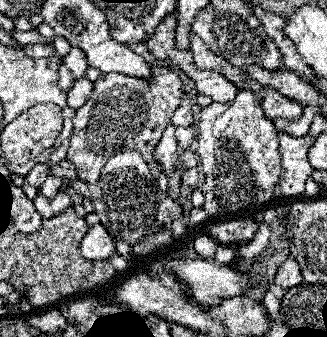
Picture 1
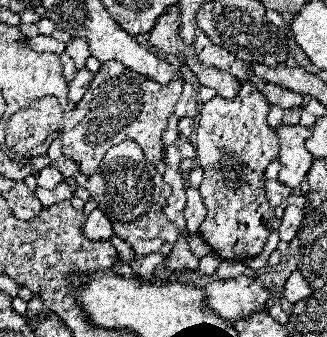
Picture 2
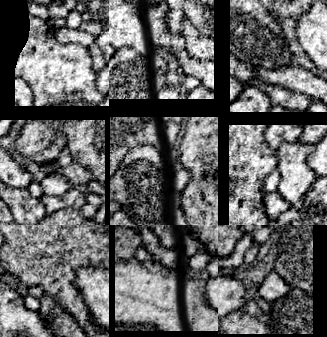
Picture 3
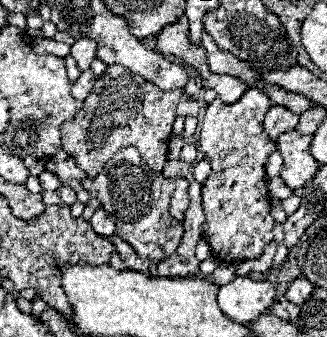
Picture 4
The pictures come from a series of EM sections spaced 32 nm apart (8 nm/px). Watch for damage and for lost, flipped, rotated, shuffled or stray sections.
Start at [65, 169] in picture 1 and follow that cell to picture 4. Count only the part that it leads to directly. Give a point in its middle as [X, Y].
[66, 170]

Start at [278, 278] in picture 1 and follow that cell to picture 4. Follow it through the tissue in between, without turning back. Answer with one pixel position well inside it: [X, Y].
[300, 290]

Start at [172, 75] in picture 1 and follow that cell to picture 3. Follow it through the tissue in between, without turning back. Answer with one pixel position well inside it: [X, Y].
[131, 93]

